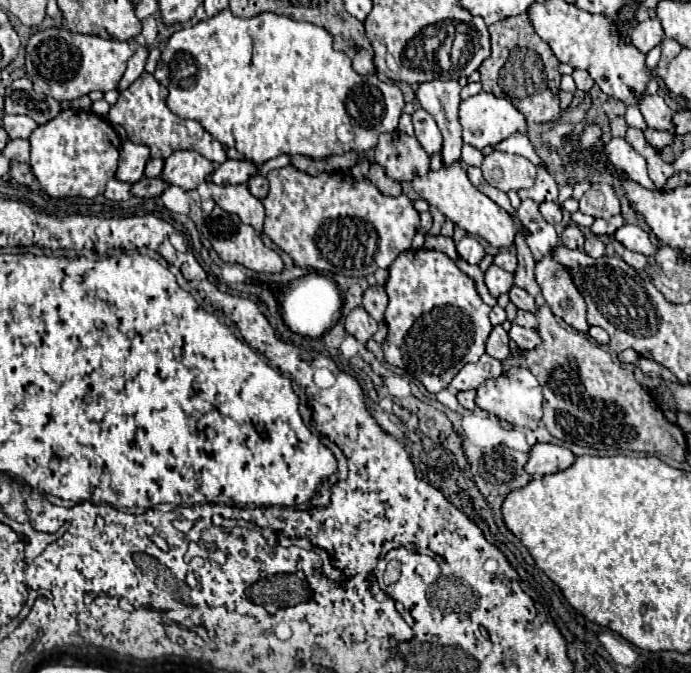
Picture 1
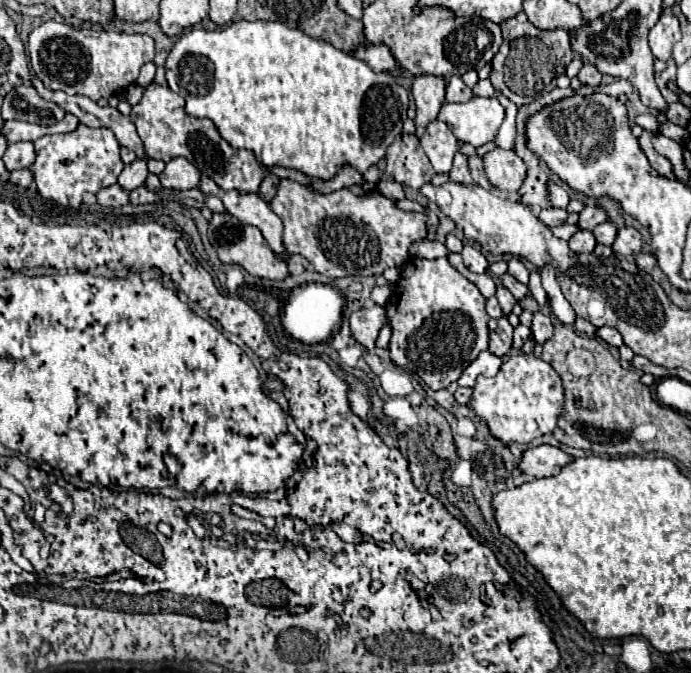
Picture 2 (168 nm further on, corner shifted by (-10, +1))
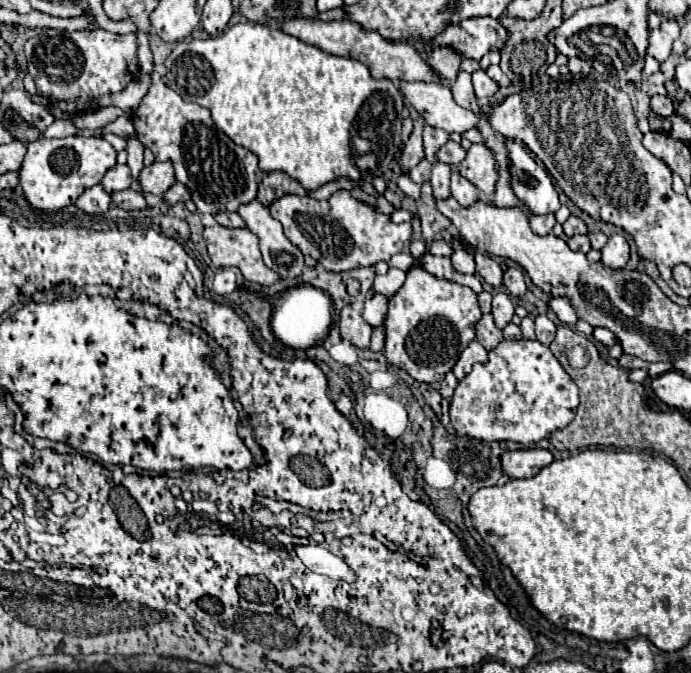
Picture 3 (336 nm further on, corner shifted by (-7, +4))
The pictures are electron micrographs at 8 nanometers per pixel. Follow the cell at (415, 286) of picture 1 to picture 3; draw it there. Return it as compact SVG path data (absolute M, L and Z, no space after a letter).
M416 264L408 270L404 286L388 302L388 314L384 320L384 356L392 366L406 370L418 382L442 382L464 348L476 338L476 324L480 318L478 296L472 288L446 278L436 278Z

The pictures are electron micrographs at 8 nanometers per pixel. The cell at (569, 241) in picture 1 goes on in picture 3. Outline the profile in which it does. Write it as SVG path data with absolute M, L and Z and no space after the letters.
M572 236L572 238L568 238L568 246L572 250L586 254L590 250L590 240L588 240L588 236Z

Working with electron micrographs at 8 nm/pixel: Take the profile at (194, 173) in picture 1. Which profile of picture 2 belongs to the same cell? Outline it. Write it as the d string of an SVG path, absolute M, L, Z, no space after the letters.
M177 157L177 159L171 159L163 173L159 175L159 181L165 189L175 189L175 191L183 191L183 189L193 189L199 185L199 171L195 165L191 165L187 159L183 157Z

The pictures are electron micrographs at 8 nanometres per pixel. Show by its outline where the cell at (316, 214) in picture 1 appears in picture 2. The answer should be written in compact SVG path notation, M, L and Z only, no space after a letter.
M281 179L279 191L269 203L271 209L281 217L285 233L283 241L289 253L299 253L309 259L309 263L323 275L331 279L347 277L347 275L381 275L387 267L397 267L409 257L409 247L413 241L425 239L427 235L427 217L423 213L407 213L395 207L391 199L381 195L379 191L369 191L363 197L355 197L349 189L341 189L329 195L321 195L317 191L309 191L305 185Z

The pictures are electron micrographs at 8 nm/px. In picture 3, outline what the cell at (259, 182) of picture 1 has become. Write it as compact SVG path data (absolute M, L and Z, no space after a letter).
M268 172L258 188L258 196L256 200L264 206L270 206L276 198L284 196L284 194L298 194L298 196L306 196L308 190L302 188L300 182L296 182L294 178L290 178L286 172Z

